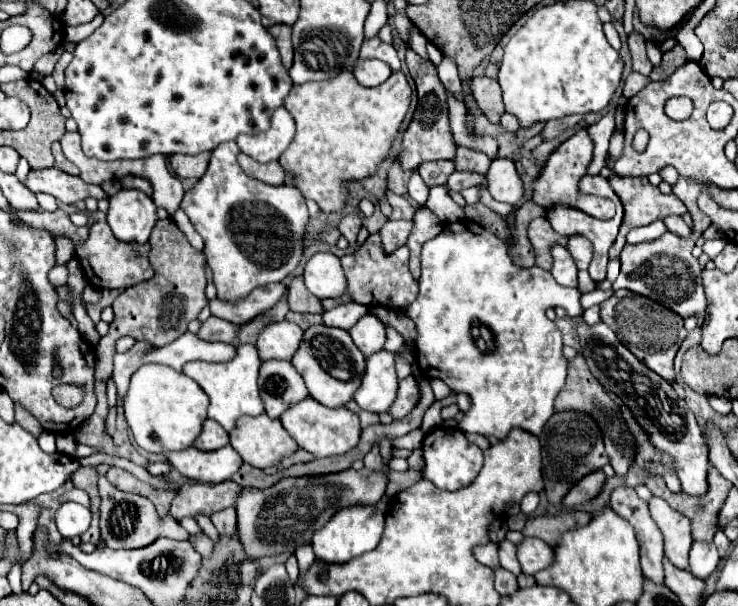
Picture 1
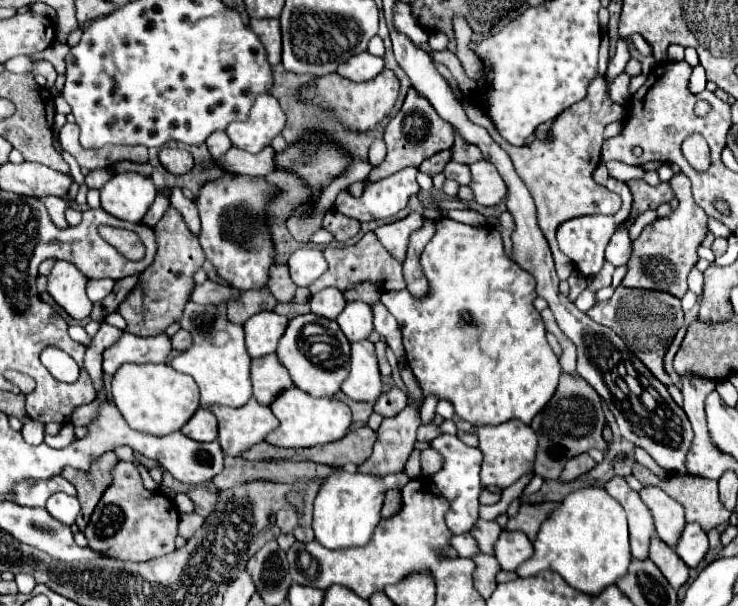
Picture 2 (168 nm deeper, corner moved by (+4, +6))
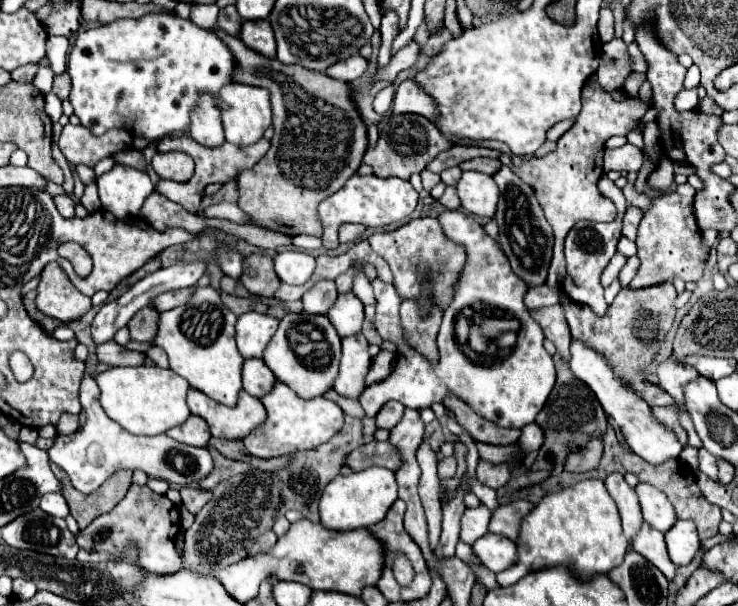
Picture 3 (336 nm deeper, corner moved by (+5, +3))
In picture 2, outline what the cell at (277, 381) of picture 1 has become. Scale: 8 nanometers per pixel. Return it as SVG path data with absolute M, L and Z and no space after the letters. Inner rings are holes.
M275 354L253 358L251 360L251 382L253 382L253 396L263 406L269 406L281 390L293 386L289 372L277 362Z

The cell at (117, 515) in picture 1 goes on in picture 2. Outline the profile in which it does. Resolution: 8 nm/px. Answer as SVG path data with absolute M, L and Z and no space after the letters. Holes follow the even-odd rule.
M119 462L117 470L113 470L113 486L103 494L83 534L89 540L89 548L95 552L117 560L147 562L175 550L177 524L179 512L173 500L161 492L147 490L131 462Z

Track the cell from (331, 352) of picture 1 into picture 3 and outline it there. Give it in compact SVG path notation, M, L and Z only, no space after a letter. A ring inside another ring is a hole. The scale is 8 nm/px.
M288 313L280 319L276 335L270 339L264 361L272 369L278 381L286 383L304 399L314 399L332 389L340 367L340 337L326 315L308 315L308 313Z

